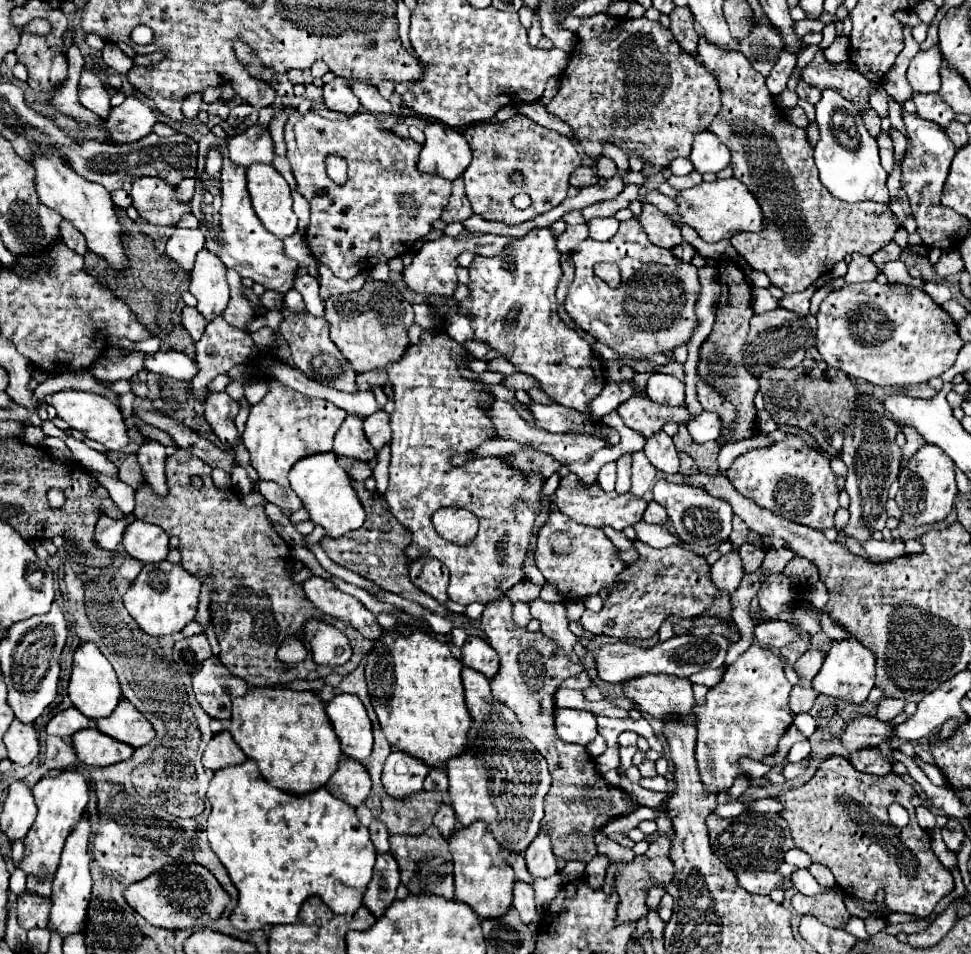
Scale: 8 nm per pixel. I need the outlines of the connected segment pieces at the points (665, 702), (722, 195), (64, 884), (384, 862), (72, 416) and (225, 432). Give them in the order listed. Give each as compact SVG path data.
M642 675L624 683L626 695L660 721L680 719L686 725L696 725L692 683L676 675Z
M716 179L714 183L700 183L688 191L680 191L678 195L678 209L684 217L684 221L698 231L698 235L708 241L716 243L720 239L730 239L736 233L742 231L760 231L764 227L762 209L756 201L756 197L740 183L738 179Z
M84 813L80 817L80 821L76 823L76 827L72 829L72 833L66 839L64 851L62 851L62 861L58 865L58 871L54 875L54 883L52 883L52 911L50 911L50 923L48 927L56 929L62 937L72 933L72 931L80 931L84 919L86 919L86 907L90 901L90 887L92 887L92 879L90 879L90 819L88 813Z
M378 853L372 881L368 883L364 893L364 905L376 917L380 917L384 913L384 907L388 907L392 899L396 899L398 883L400 883L400 871L392 853Z
M66 389L66 391L58 391L56 395L48 395L46 403L52 405L58 411L58 417L64 419L70 429L82 431L88 439L94 439L94 441L102 443L110 451L120 451L130 441L124 417L120 413L120 407L110 403L108 399L104 399L102 395L96 395L96 393L90 393L90 391Z
M220 391L220 393L208 393L202 405L204 405L204 417L218 435L218 439L224 445L232 447L238 439L238 431L234 427L234 417L240 411L238 403L226 391Z

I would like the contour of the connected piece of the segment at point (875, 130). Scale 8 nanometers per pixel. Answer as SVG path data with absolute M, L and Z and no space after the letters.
M874 109L866 111L866 113L862 115L862 121L864 121L864 125L866 125L868 133L872 133L874 137L880 133L880 117L878 117L878 113L876 113Z

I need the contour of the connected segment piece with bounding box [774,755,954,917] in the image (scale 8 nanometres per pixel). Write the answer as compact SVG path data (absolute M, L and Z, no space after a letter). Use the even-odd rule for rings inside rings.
M832 755L820 763L808 783L780 791L780 795L776 795L774 799L782 803L780 817L790 827L794 847L806 851L814 863L822 863L824 867L828 867L846 895L860 897L864 901L876 901L876 897L882 895L892 913L912 913L918 917L928 917L938 901L954 889L954 877L934 855L930 847L930 833L916 823L912 797L916 797L914 787L906 783L900 775L888 773L878 777L870 773L860 773L852 767L848 759ZM890 803L900 803L910 813L910 823L906 827L896 827L890 823Z

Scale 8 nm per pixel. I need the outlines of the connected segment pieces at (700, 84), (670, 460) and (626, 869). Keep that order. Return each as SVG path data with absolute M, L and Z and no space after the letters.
M608 13L590 17L570 15L560 19L558 25L576 33L578 45L576 51L572 51L570 63L562 73L560 89L556 97L546 105L546 109L574 129L582 151L598 159L602 155L602 143L612 141L626 153L630 153L630 149L636 149L644 161L650 161L658 167L668 167L676 157L688 157L694 135L706 131L722 107L716 75L708 71L696 55L682 51L670 29L646 17L630 19L612 17Z
M658 431L646 439L644 453L656 469L664 473L678 473L678 451L672 443L672 437L664 431Z
M659 835L649 843L648 853L644 855L636 855L632 861L628 863L610 863L608 871L606 871L606 891L612 889L612 879L616 879L616 889L620 895L620 907L618 907L618 919L624 921L638 921L642 917L646 917L650 913L650 907L646 905L646 895L648 889L652 887L666 887L668 883L672 883L672 873L674 873L674 863L670 861L668 853L670 853L671 842L665 835Z

